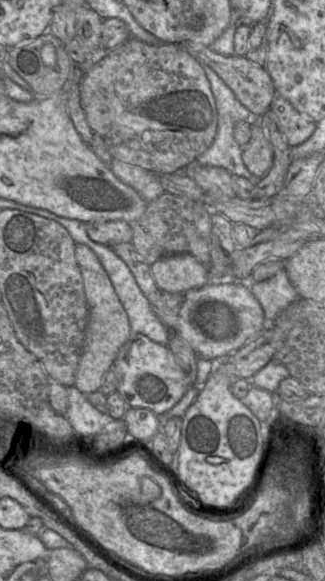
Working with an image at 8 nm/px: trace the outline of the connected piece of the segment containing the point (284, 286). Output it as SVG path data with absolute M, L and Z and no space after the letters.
M284 268L267 280L255 282L251 292L260 303L267 324L273 323L284 309L299 298Z

